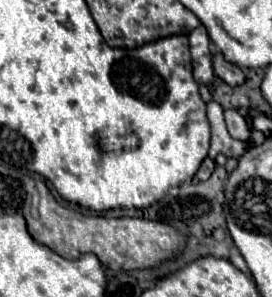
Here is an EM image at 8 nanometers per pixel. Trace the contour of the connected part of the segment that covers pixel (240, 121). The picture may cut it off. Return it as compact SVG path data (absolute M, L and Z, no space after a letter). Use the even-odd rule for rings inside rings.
M226 110L224 118L226 118L226 126L228 126L228 132L232 138L242 140L242 142L246 142L250 138L250 126L238 110Z

